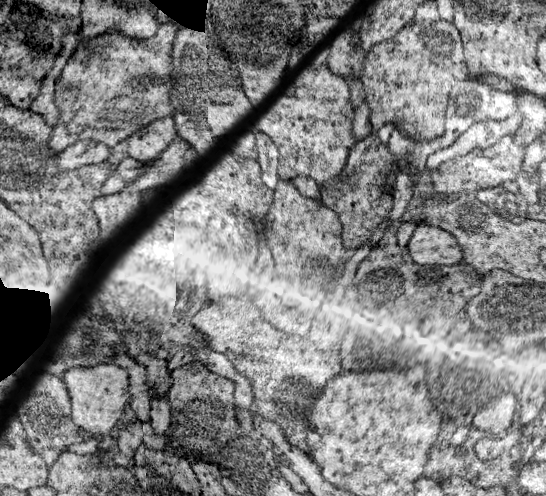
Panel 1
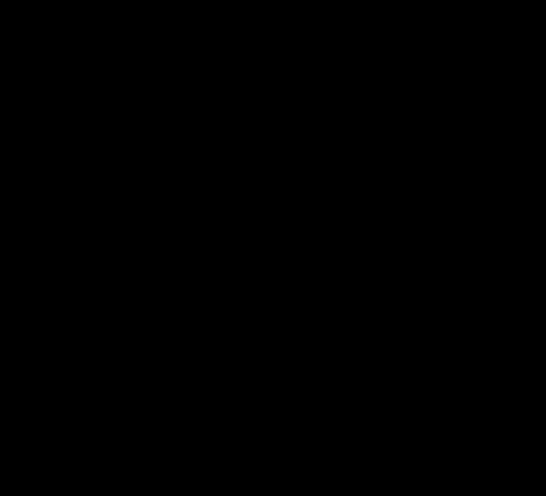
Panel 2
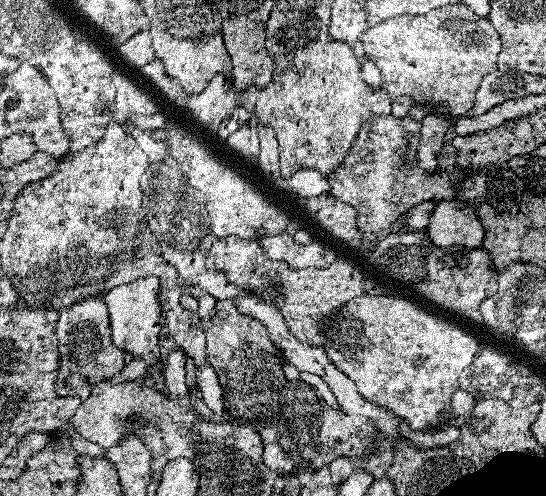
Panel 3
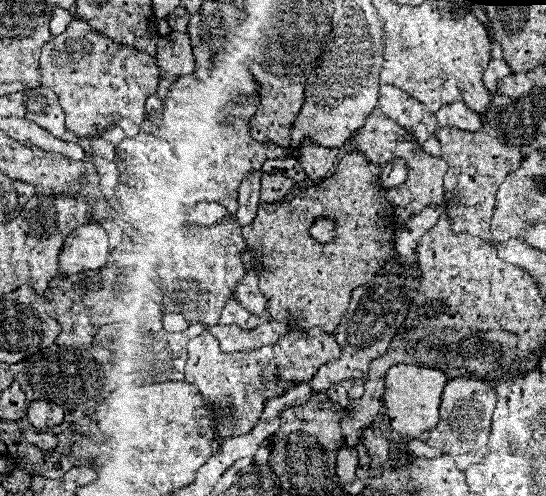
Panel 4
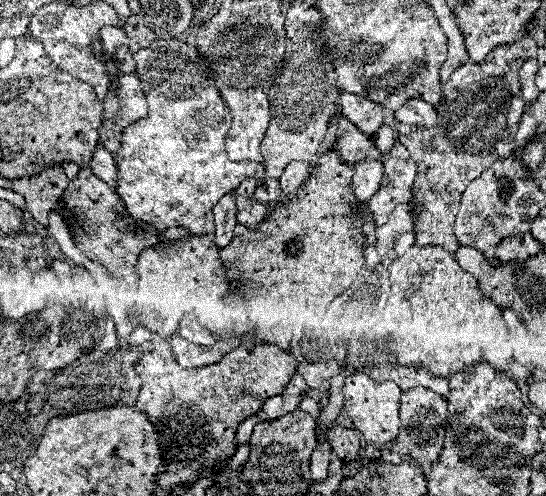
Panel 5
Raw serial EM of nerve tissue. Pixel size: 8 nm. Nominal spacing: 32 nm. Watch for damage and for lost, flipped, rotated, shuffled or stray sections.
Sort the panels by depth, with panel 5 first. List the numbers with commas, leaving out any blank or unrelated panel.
5, 1, 4, 3

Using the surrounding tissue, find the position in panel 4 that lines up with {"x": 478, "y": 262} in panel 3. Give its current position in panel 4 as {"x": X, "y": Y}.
{"x": 63, "y": 288}

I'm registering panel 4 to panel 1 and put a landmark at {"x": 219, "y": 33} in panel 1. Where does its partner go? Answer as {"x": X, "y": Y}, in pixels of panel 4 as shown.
{"x": 322, "y": 43}

